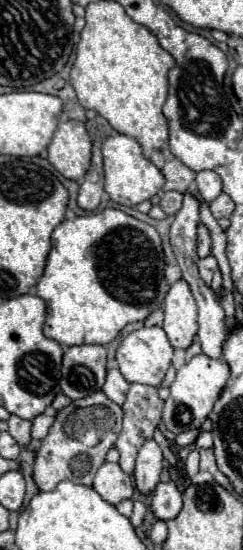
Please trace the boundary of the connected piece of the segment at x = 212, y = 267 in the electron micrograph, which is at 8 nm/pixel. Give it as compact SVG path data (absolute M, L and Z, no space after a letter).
M210 255L210 257L204 257L204 259L200 259L198 261L198 269L200 269L200 277L202 277L202 281L210 287L210 281L212 281L212 275L214 275L214 271L218 269L218 263L216 263L216 259Z

